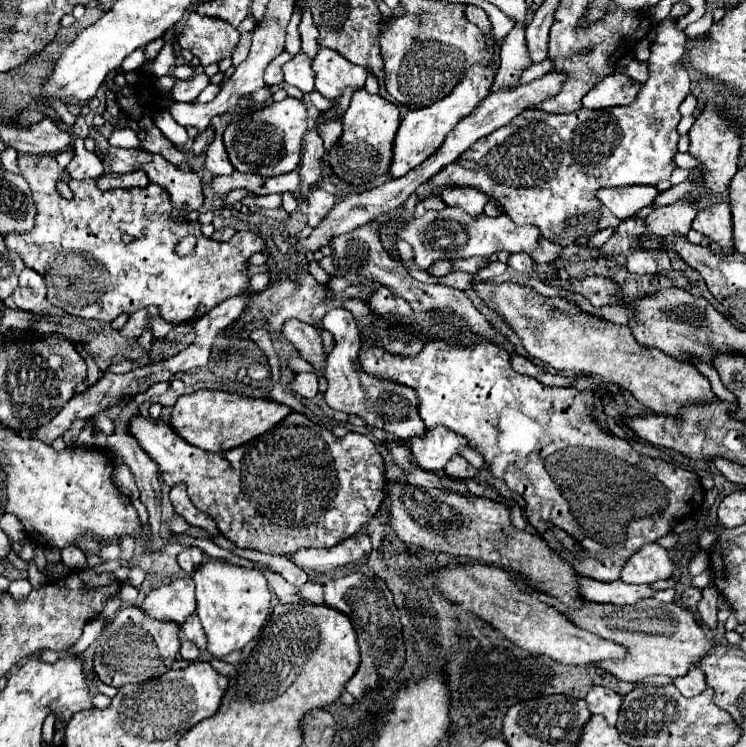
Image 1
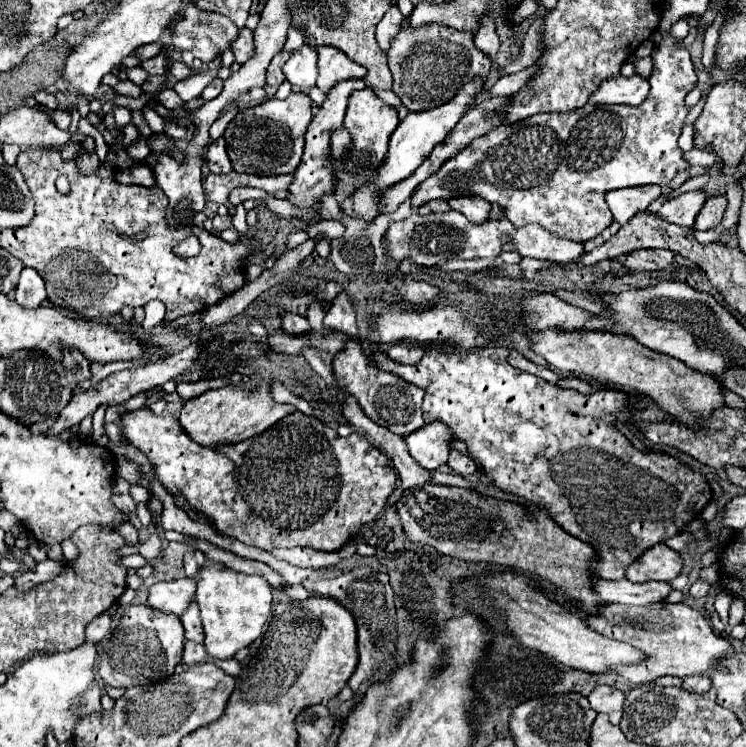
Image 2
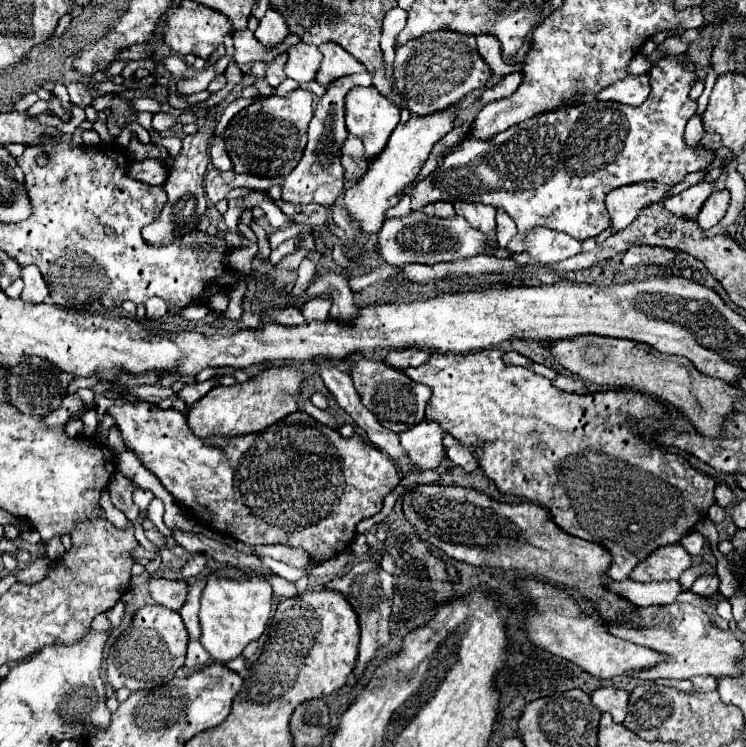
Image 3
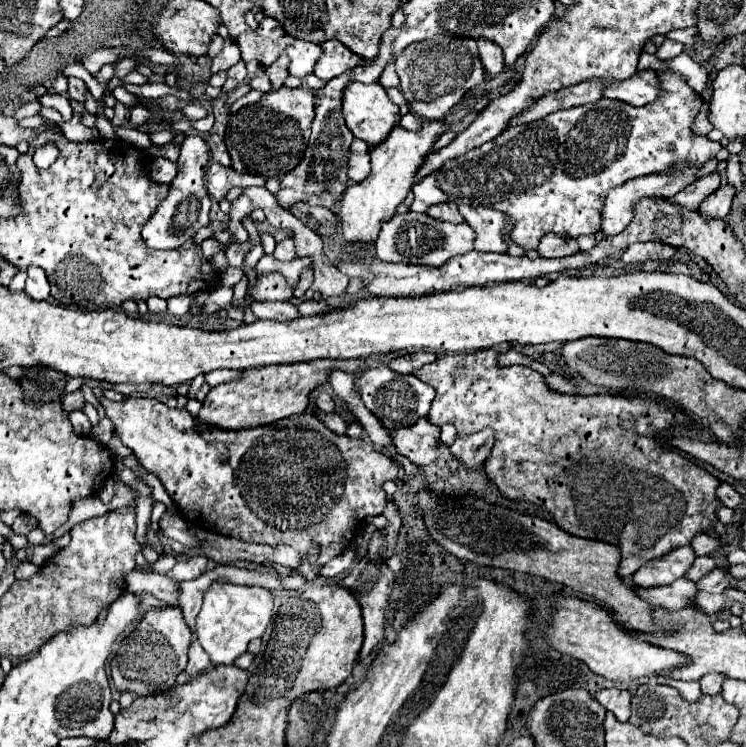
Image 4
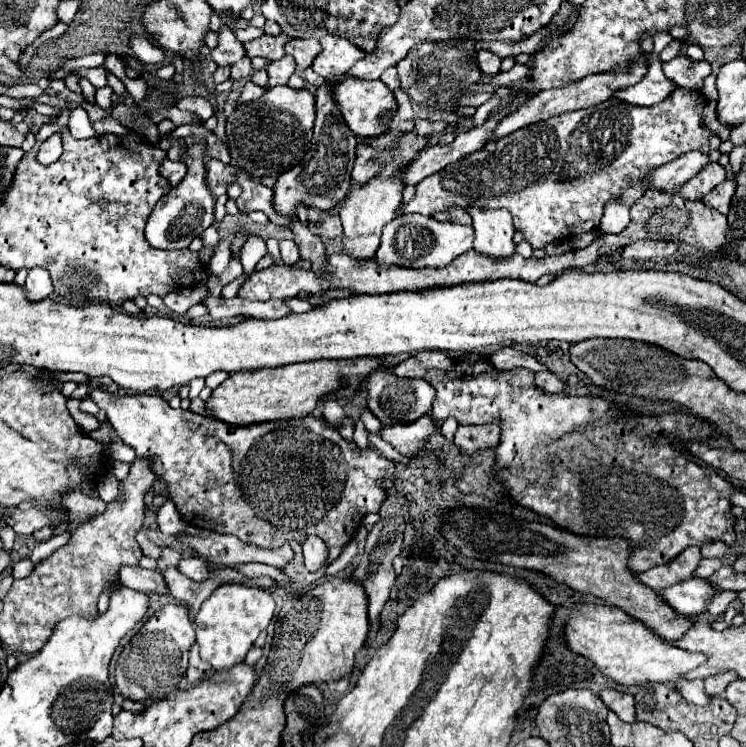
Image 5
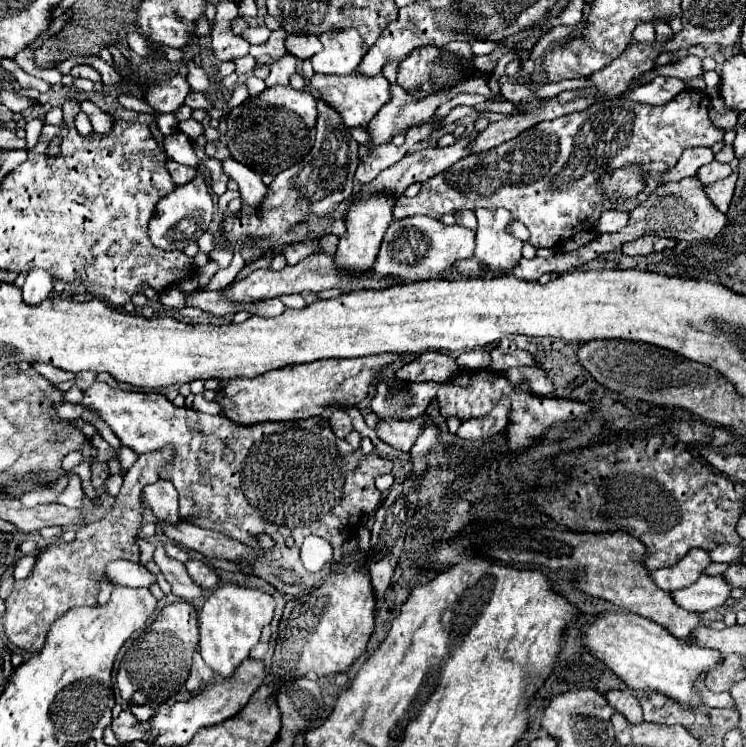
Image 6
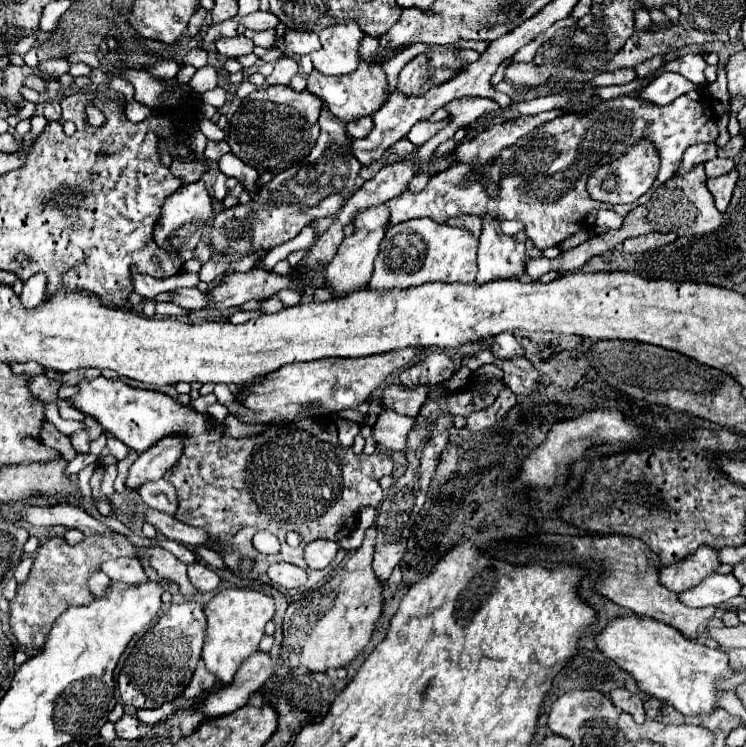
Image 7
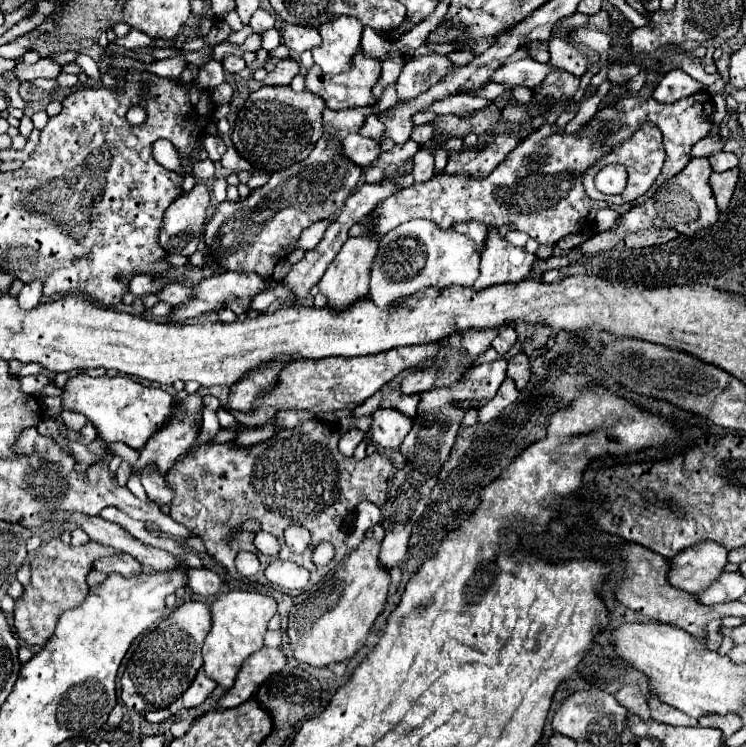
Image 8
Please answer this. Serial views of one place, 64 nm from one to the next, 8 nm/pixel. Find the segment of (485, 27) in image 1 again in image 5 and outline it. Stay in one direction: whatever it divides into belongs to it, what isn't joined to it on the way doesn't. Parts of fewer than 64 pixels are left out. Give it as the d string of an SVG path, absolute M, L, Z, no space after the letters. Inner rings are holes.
M481 50L477 53L476 59L483 76L495 76L501 72L501 61L496 54L488 50Z

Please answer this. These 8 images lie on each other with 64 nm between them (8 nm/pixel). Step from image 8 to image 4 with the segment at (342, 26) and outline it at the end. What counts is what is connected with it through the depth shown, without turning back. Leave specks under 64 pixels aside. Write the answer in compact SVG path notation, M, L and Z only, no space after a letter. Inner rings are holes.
M326 40L320 46L324 52L314 68L314 74L324 82L340 76L346 70L362 66L362 58L354 56L354 52L346 50L346 46L338 40Z

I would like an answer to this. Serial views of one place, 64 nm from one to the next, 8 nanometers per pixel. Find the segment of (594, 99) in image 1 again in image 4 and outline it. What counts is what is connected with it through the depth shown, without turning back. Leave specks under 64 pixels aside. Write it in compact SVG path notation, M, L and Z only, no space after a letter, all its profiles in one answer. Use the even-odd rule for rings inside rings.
M644 70L628 80L614 82L604 90L604 96L612 100L622 100L632 106L642 106L658 96L658 78L654 70Z

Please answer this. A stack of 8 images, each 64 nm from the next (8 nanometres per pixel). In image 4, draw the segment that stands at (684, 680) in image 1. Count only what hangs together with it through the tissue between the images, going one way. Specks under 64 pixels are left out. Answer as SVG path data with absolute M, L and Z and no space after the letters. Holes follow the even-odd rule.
M706 674L706 676L702 676L698 680L702 694L718 694L720 686L722 686L722 680L724 680L724 676L718 676L718 674Z

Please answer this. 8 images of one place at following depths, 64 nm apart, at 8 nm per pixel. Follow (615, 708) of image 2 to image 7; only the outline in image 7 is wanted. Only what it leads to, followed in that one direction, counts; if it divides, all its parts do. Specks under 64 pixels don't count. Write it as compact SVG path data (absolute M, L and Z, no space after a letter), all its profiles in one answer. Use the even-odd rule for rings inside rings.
M616 688L610 692L610 700L614 706L618 706L620 710L632 714L632 718L642 724L646 720L646 714L644 714L644 702L638 694L632 694L628 692L626 688Z

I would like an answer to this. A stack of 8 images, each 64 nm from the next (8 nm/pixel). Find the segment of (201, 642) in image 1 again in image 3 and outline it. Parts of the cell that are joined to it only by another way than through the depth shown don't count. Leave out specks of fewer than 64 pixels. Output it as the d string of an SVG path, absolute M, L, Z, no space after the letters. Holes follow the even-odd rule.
M204 578L190 582L190 596L186 598L186 604L180 610L180 616L184 620L184 626L188 630L188 636L192 640L200 640L200 624L198 624L198 610L200 610L200 594L204 588Z

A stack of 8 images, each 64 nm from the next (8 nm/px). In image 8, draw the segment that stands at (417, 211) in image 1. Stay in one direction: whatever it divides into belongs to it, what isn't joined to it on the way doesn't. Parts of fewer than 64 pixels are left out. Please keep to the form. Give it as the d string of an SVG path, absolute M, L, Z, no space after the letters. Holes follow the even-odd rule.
M478 220L458 222L458 224L454 224L452 228L458 230L458 232L462 232L462 234L466 234L466 236L470 236L470 238L476 242L476 248L478 248L478 250L482 248L484 238L486 238L486 232L488 232L488 228L486 228L482 222L478 222Z

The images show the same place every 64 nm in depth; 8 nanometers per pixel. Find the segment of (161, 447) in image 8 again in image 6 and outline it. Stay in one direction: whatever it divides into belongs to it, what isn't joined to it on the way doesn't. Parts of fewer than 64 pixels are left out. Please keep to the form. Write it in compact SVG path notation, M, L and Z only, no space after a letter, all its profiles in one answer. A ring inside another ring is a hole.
M172 448L138 456L134 466L128 468L128 472L124 474L124 482L120 494L112 504L112 510L98 522L80 526L72 542L60 542L60 540L52 542L50 548L38 556L30 576L14 582L12 594L6 598L6 612L2 626L8 640L16 648L36 654L44 646L46 634L50 632L50 626L56 618L78 606L94 606L96 596L100 592L98 582L106 578L108 562L140 560L140 548L136 544L136 538L144 514L142 488L158 480L158 468L162 468L170 460L170 456L174 456Z

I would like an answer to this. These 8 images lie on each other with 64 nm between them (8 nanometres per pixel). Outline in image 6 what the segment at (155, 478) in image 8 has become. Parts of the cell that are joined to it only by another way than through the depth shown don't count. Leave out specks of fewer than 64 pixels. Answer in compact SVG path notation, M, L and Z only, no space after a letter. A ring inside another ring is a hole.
M158 480L144 488L146 504L152 508L154 516L160 524L178 524L178 494L168 480Z

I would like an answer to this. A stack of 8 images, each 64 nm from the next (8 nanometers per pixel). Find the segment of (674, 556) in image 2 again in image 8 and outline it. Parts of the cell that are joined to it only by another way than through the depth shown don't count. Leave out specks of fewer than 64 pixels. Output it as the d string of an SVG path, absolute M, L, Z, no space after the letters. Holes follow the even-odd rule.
M702 542L670 560L668 582L684 592L706 590L726 566L728 550L714 542Z

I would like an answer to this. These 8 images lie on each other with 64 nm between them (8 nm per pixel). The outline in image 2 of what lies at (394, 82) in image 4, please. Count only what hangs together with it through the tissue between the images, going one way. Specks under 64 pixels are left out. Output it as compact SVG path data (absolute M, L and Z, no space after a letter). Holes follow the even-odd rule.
M392 6L376 27L376 39L380 48L386 53L390 49L392 38L398 34L405 17L397 6Z

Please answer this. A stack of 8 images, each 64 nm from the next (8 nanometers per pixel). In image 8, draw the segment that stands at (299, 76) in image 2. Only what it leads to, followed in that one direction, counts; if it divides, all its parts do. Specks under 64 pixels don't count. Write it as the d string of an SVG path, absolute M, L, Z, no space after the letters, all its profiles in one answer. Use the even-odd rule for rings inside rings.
M282 24L282 44L296 54L312 50L320 44L316 28L300 28L296 24Z

